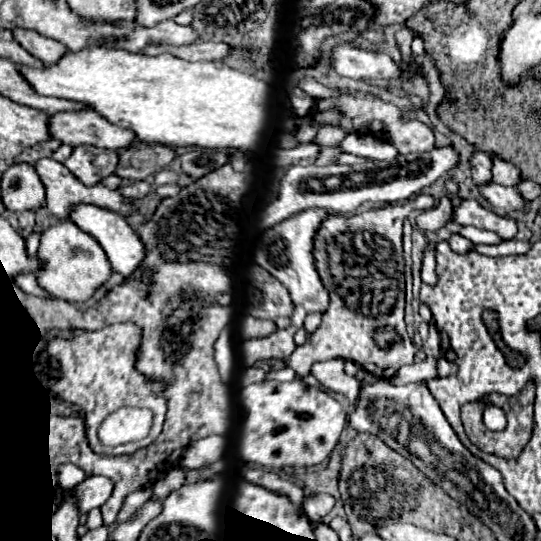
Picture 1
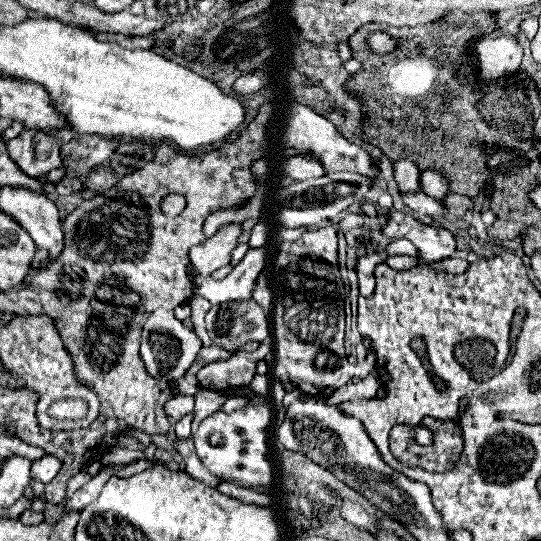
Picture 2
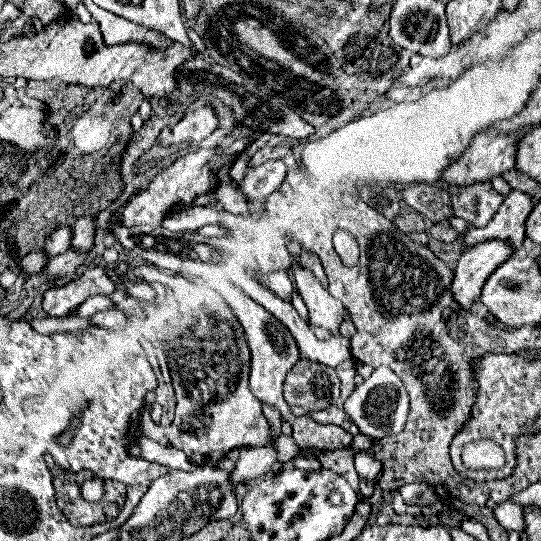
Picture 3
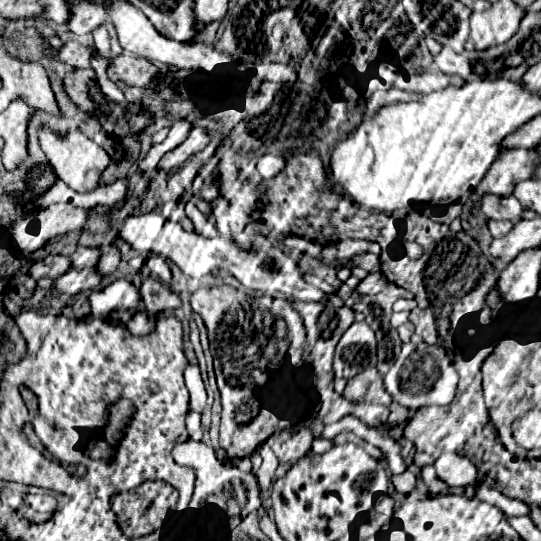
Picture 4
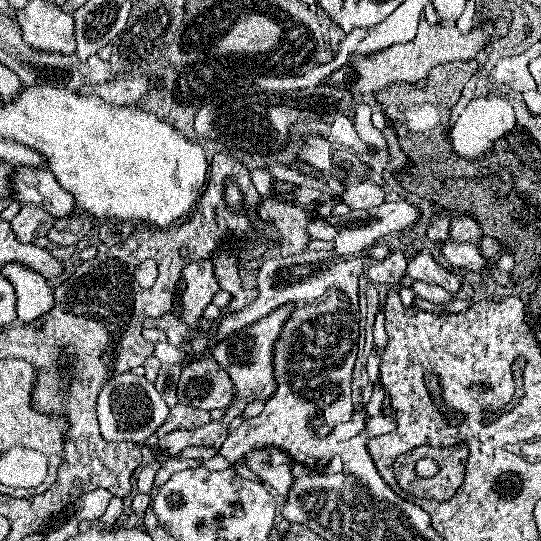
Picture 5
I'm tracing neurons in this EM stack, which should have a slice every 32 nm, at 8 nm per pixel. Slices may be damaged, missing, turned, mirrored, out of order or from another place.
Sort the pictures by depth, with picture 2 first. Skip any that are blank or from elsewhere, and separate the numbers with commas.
2, 3, 1, 5, 4

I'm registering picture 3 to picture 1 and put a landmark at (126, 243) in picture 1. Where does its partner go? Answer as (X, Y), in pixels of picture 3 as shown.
(461, 283)

